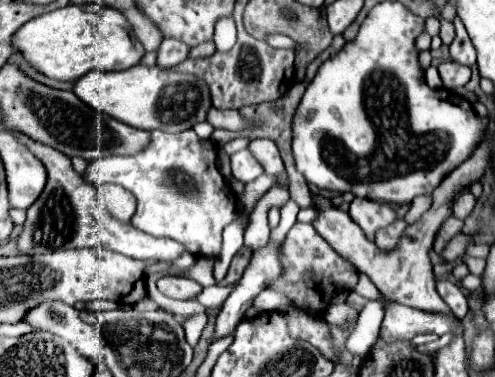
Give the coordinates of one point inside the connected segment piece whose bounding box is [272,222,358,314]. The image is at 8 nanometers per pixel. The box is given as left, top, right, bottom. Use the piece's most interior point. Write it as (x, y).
(312, 268)

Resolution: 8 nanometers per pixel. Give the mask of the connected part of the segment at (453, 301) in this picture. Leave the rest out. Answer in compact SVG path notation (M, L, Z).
M442 278L442 280L438 280L436 290L438 290L438 294L442 296L442 300L452 308L452 312L462 320L462 318L466 316L466 312L468 312L466 294L462 292L462 288L460 288L458 284L454 284L454 282Z

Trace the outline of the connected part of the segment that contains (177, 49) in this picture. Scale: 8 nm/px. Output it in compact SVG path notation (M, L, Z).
M166 38L158 48L158 64L164 68L184 62L188 56L190 56L190 46L176 38Z

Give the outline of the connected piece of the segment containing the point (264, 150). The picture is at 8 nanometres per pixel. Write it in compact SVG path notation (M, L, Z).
M254 138L248 148L256 156L256 160L262 164L264 174L276 178L274 186L288 188L290 180L288 180L288 174L286 174L286 168L284 168L284 162L280 158L280 152L278 152L276 144L272 140L268 140L268 138Z

